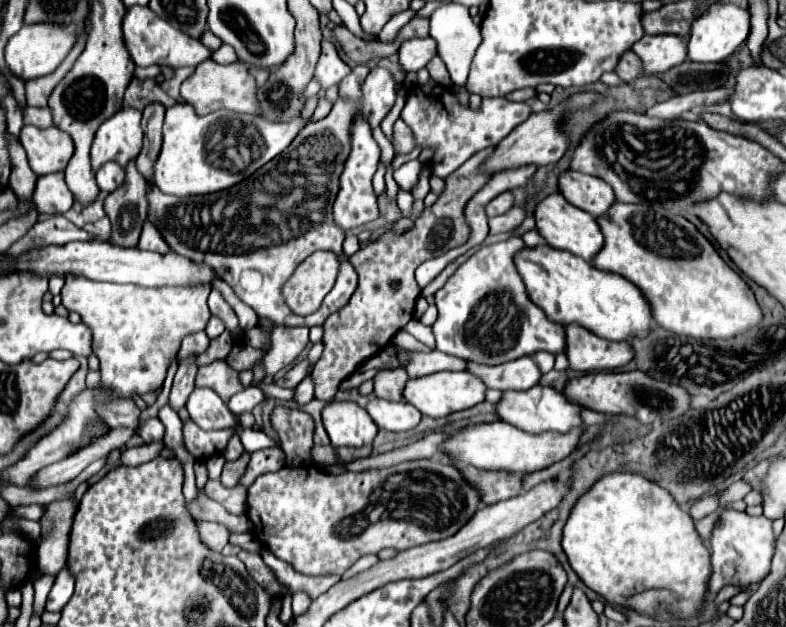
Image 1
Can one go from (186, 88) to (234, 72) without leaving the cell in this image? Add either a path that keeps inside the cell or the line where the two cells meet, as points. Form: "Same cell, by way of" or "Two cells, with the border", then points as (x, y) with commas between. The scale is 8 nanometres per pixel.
Same cell, by way of (211, 87)

